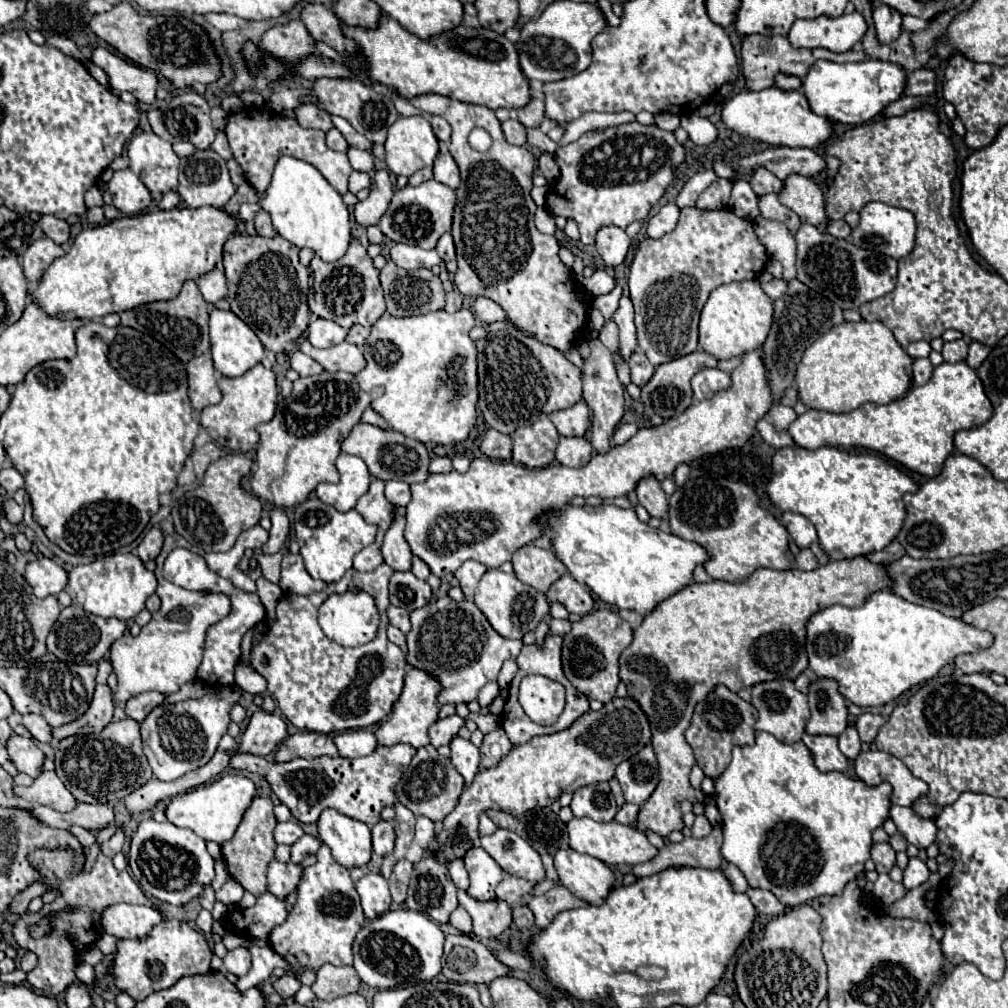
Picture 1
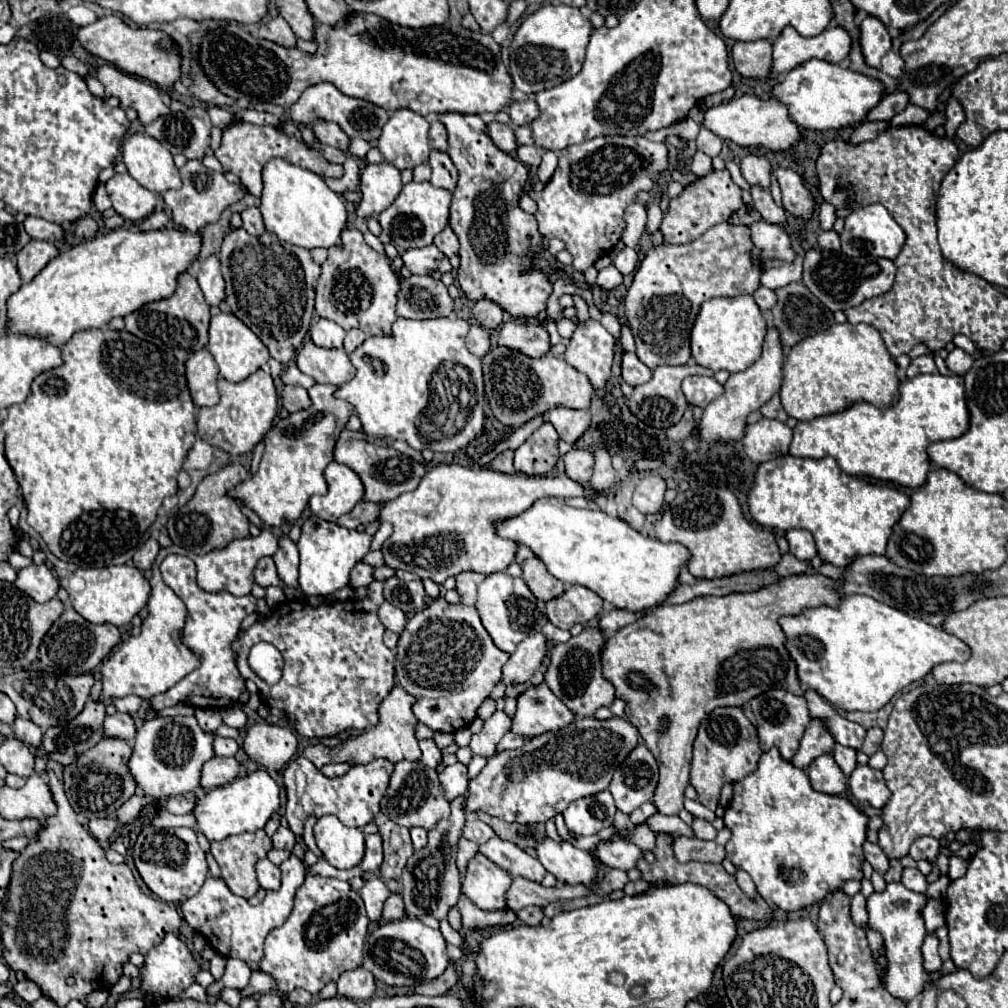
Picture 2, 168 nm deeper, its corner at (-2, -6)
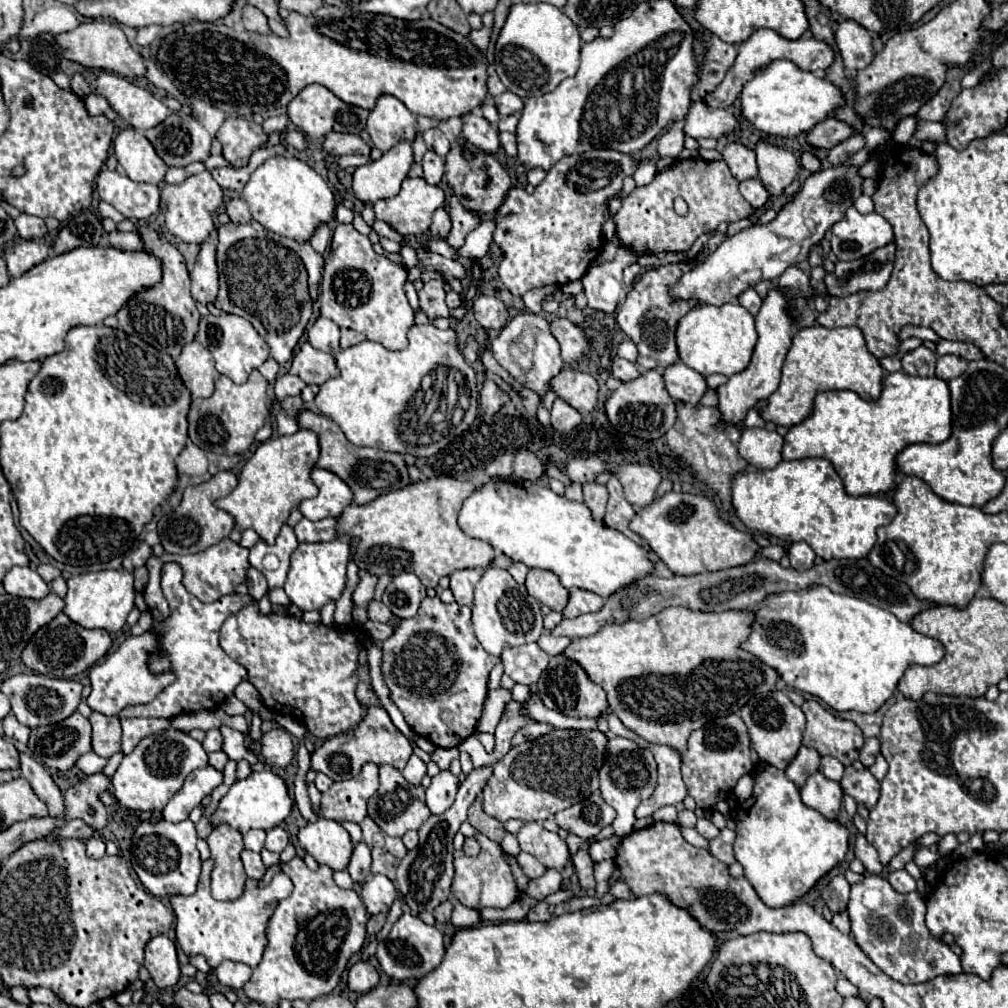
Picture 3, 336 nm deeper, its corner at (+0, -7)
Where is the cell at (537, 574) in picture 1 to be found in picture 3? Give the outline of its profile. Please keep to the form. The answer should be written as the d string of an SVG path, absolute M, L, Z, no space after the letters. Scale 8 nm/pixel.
M529 569L525 587L539 603L549 605L553 611L561 611L569 599L569 591L559 583L557 575L545 569Z

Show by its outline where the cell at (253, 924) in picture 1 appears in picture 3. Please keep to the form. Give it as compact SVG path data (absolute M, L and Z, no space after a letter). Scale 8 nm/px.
M211 858L202 861L201 879L197 885L197 891L189 897L175 895L171 897L171 907L177 917L177 941L181 949L191 955L205 955L209 965L215 969L223 959L241 961L249 967L257 967L257 963L263 959L265 947L267 947L267 923L281 899L285 899L293 883L287 873L279 871L267 887L259 887L259 881L247 881L243 897L237 901L217 901L211 895L211 872L214 862Z

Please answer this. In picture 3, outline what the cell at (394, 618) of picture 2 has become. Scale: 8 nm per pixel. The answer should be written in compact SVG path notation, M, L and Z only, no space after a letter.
M371 601L367 607L367 615L371 621L381 621L381 623L387 623L393 617L393 613L389 611L389 607L385 607L383 601Z

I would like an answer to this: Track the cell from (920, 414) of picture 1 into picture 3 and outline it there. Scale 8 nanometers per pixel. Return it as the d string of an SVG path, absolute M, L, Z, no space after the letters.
M897 371L883 379L881 397L873 403L863 401L855 391L819 393L813 415L793 425L785 435L783 459L829 459L849 495L877 495L897 489L897 455L907 445L943 443L949 435L951 405L947 381L939 377L911 377Z

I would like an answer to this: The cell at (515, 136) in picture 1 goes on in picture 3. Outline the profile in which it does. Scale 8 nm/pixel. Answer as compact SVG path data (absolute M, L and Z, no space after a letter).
M473 111L463 117L465 127L463 127L463 137L477 149L495 155L501 149L501 139L499 131L483 117L481 111Z

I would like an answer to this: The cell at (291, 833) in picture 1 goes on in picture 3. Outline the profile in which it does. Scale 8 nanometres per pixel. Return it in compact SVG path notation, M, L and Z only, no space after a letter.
M273 827L267 831L267 841L265 841L265 847L269 851L275 851L275 853L281 853L289 843L289 835L283 827Z

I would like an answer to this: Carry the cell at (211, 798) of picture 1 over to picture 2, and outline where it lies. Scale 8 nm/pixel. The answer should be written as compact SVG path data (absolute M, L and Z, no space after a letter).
M261 768L255 770L253 774L235 778L227 786L219 786L209 790L201 800L199 806L193 810L197 816L197 826L199 830L209 838L209 840L223 840L233 834L243 834L243 832L255 832L261 830L267 820L279 810L279 786L277 782Z

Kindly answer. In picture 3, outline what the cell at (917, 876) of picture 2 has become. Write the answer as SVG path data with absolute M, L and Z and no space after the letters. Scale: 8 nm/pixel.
M899 869L899 871L889 873L889 883L893 885L895 891L901 891L901 893L911 893L917 887L915 879L905 869Z

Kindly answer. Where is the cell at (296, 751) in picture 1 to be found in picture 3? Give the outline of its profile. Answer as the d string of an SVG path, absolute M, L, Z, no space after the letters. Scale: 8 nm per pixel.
M373 705L367 709L363 721L351 733L329 737L315 753L311 753L311 767L319 773L329 775L333 781L345 781L345 779L355 777L357 771L361 769L361 765L367 761L373 761L375 765L389 763L397 769L403 769L405 763L409 761L411 753L413 753L411 743L407 741L407 737L403 733L397 731L397 727L389 719L389 713L385 711L385 707Z

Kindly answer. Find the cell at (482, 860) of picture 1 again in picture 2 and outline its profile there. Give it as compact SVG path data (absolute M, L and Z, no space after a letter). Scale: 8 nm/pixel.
M475 854L467 862L467 874L463 878L461 892L477 904L481 910L503 910L507 908L505 894L513 878L507 870L499 868L483 854Z

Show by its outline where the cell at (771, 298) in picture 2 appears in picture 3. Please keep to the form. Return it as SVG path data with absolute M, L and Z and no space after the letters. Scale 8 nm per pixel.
M749 287L747 291L743 291L743 293L739 295L739 303L741 303L741 305L743 305L751 315L757 315L759 309L761 309L763 299L757 295L757 291L755 291L753 287Z

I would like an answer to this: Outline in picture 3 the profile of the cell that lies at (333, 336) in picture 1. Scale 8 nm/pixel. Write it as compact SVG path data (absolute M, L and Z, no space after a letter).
M319 317L307 331L309 343L327 353L339 353L339 325L327 317Z

